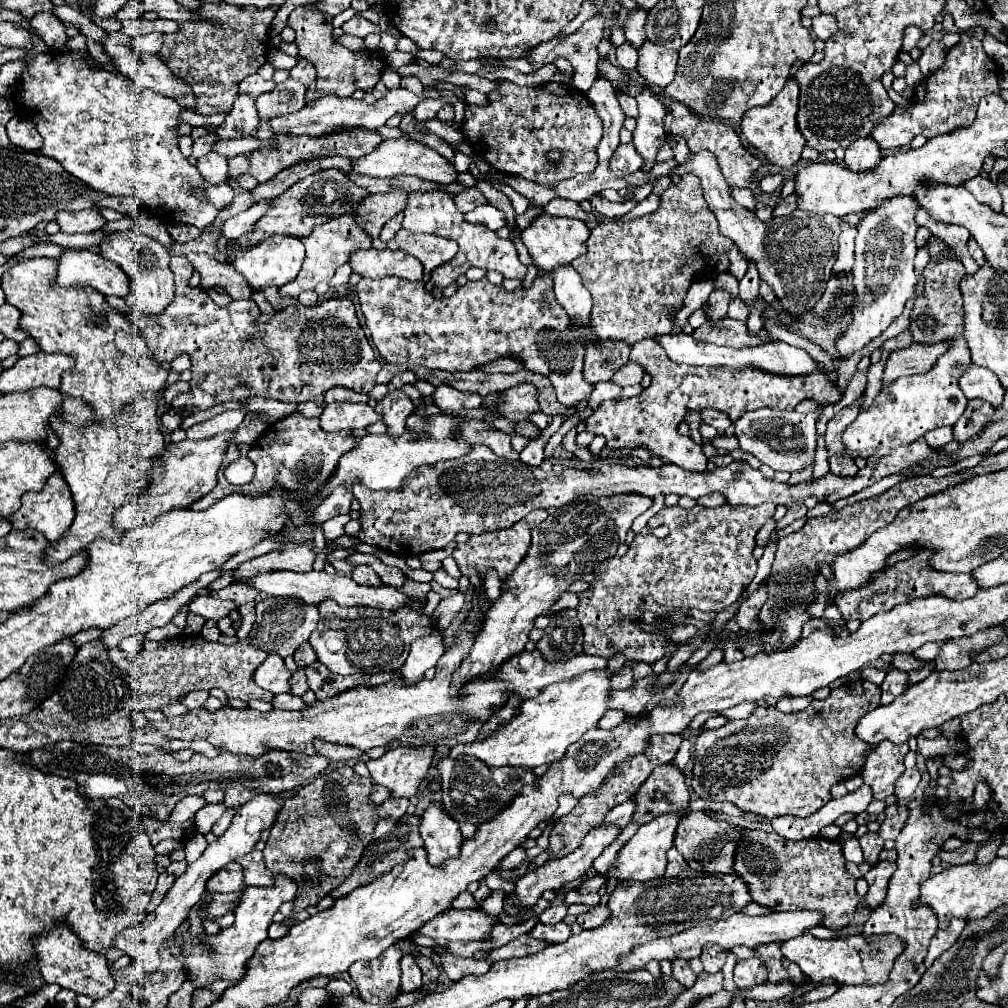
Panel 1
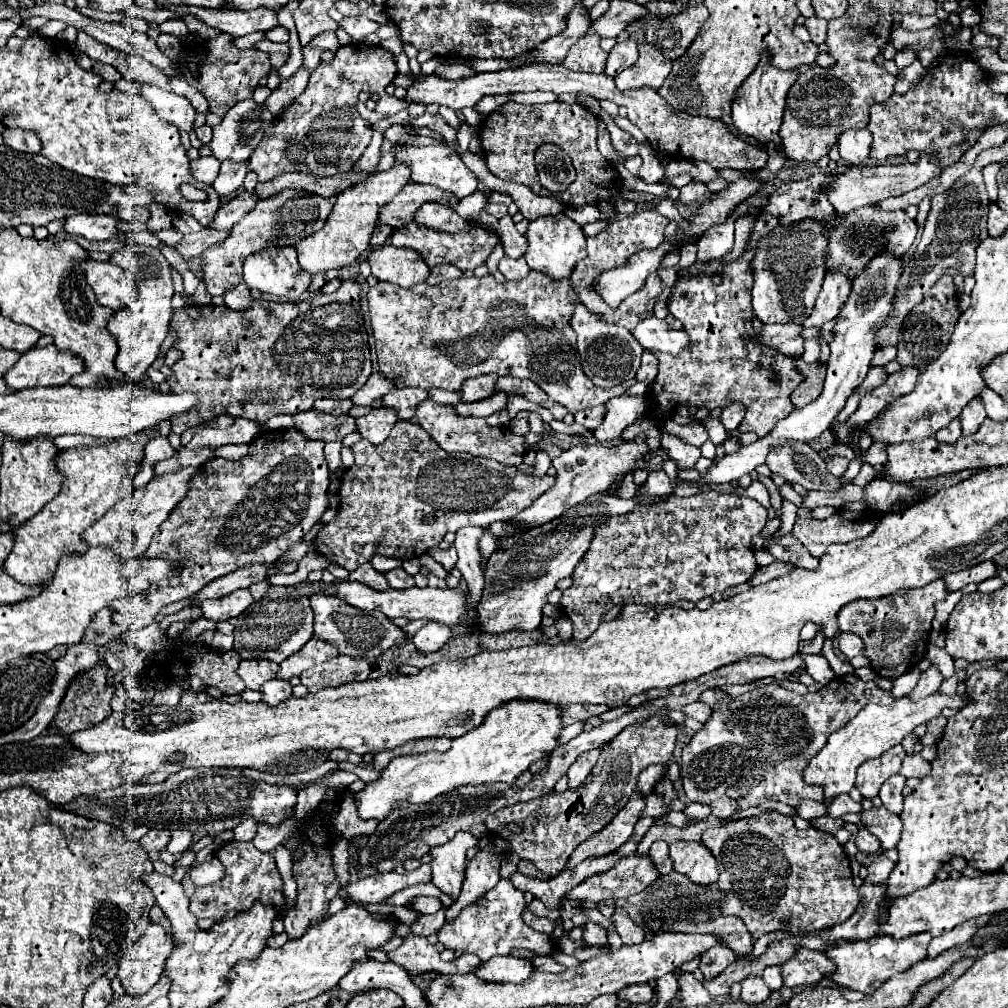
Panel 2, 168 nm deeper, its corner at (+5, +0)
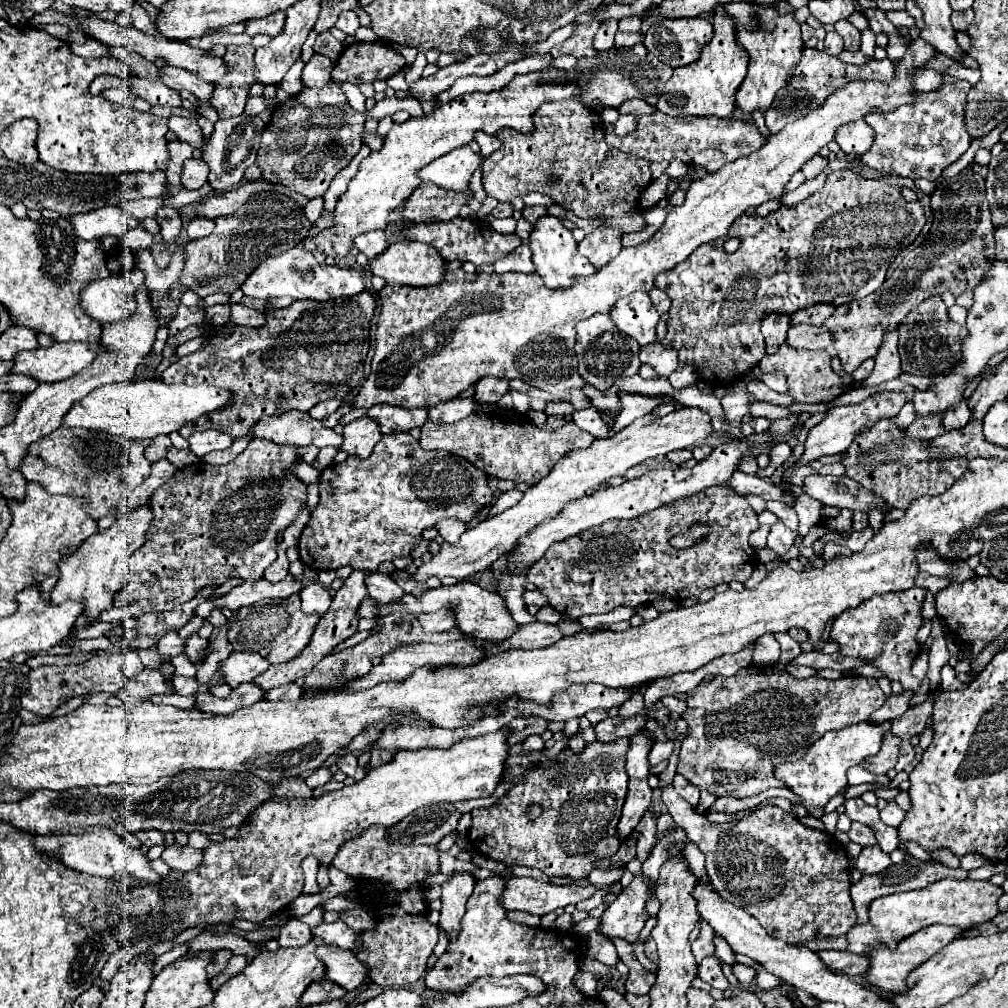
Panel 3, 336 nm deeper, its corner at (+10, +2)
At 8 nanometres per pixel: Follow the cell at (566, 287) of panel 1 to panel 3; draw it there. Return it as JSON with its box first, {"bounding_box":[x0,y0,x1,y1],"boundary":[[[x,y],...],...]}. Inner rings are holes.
{"bounding_box":[575,314,639,390],"boundary":[[[593,314],[591,318],[583,320],[577,324],[577,344],[575,344],[575,354],[579,362],[579,374],[581,378],[595,386],[597,390],[607,390],[611,388],[617,380],[635,376],[639,372],[639,348],[637,342],[631,338],[625,338],[617,326],[613,326],[613,320],[609,314]]]}

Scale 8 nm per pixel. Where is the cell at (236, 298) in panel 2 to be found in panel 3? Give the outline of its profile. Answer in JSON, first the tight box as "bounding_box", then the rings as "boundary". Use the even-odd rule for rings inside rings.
{"bounding_box":[229,302,265,326],"boundary":[[[229,302],[229,306],[231,306],[231,322],[241,324],[241,326],[263,326],[265,324],[263,312],[255,308],[247,308],[237,302]]]}

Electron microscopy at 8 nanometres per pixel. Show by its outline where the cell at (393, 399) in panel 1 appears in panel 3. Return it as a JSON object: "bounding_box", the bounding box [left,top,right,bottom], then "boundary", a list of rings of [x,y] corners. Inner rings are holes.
{"bounding_box":[343,416,381,458],"boundary":[[[363,416],[349,422],[343,428],[343,450],[347,454],[357,454],[359,458],[367,458],[373,452],[373,446],[381,440],[381,430],[377,430],[377,422],[373,418]]]}

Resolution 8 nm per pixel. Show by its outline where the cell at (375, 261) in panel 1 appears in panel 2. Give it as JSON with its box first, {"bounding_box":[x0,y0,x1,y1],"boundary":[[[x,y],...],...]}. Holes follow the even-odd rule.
{"bounding_box":[368,244,430,288],"boundary":[[[388,244],[372,250],[368,254],[368,262],[378,280],[392,282],[402,288],[426,282],[430,274],[430,266],[424,262],[422,254],[412,248],[396,248]]]}

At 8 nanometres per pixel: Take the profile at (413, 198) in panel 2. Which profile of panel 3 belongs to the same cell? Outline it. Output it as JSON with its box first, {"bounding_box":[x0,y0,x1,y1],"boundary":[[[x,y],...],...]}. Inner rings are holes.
{"bounding_box":[403,182,467,224],"boundary":[[[421,182],[421,186],[405,200],[403,216],[413,224],[449,222],[465,206],[465,200],[467,196],[461,192],[443,190],[433,182]]]}

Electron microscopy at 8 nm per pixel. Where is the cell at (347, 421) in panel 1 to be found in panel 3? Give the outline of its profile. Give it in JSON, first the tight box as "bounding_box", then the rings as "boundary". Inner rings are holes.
{"bounding_box":[251,410,343,448],"boundary":[[[289,410],[279,416],[267,416],[257,422],[251,430],[255,438],[273,440],[275,444],[297,444],[309,446],[315,444],[317,448],[323,446],[341,446],[343,434],[337,434],[333,428],[323,426],[323,422],[313,420],[307,412]]]}

